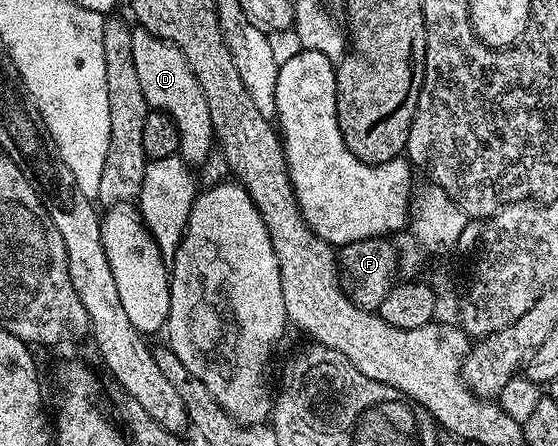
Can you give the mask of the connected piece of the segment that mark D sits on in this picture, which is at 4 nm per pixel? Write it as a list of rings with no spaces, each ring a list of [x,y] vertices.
[[[138,26],[131,29],[131,41],[133,66],[137,69],[137,79],[141,82],[148,109],[169,114],[169,118],[177,122],[178,156],[192,166],[203,165],[211,157],[217,141],[213,118],[209,118],[209,102],[205,102],[201,82],[197,82],[185,54],[181,54],[181,50],[177,50],[177,46],[170,40],[162,40],[160,36]]]

